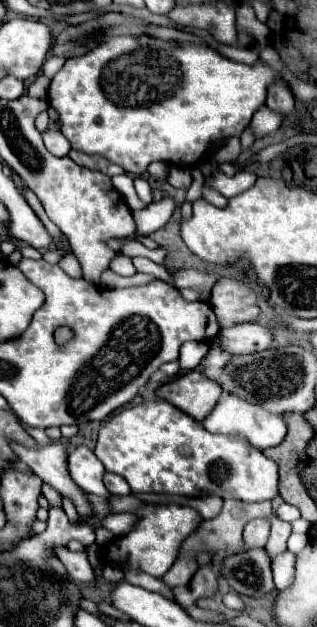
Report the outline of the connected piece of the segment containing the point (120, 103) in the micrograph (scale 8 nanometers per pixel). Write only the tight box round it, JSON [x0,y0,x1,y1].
[48,35,284,175]

